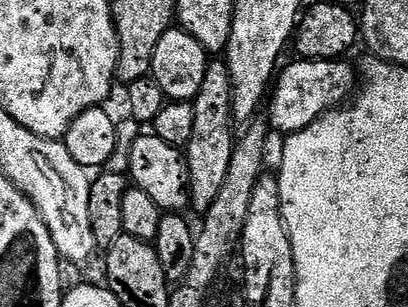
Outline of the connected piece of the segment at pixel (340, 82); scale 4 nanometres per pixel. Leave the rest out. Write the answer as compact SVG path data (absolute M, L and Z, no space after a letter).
M297 58L294 61L294 64L289 64L286 68L284 65L276 73L275 83L271 88L271 99L268 101L268 104L270 103L269 116L281 134L301 132L317 121L320 116L326 116L328 112L340 109L354 95L353 68L351 65L345 64L344 59L307 60Z

